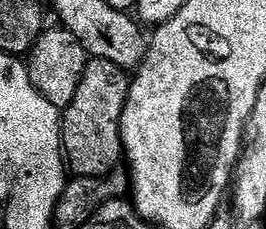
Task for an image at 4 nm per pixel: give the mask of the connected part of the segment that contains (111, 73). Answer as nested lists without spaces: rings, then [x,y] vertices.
[[[90,59],[86,63],[79,90],[61,117],[61,150],[73,176],[104,178],[122,163],[121,115],[130,83],[126,69],[115,66],[115,62]]]

